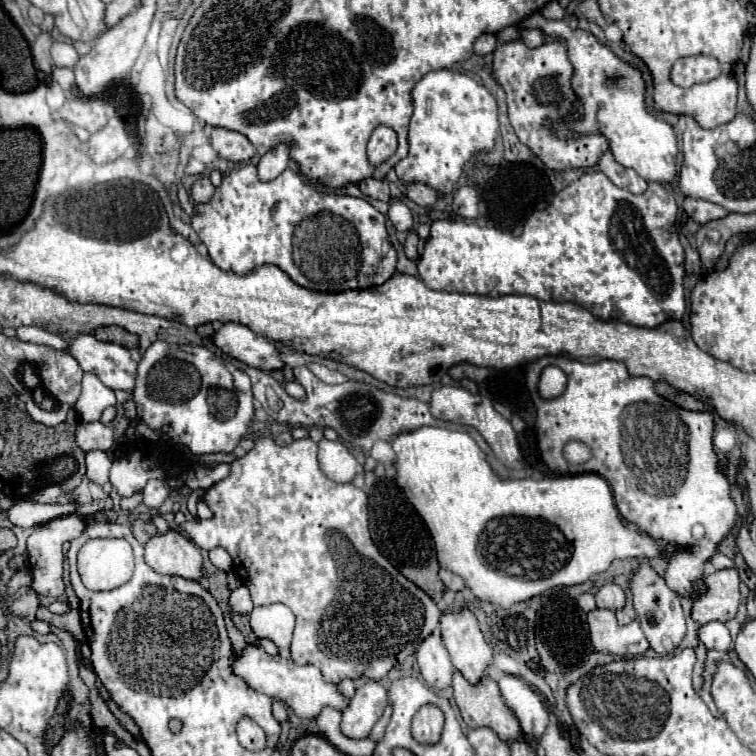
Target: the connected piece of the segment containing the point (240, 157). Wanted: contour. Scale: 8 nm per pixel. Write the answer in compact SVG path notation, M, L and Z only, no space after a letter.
M225 128L211 130L211 144L221 158L231 162L247 162L255 154L253 144L243 134Z

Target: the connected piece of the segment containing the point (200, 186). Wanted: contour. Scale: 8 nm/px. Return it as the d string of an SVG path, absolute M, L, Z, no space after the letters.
M199 176L191 188L193 202L207 202L213 196L213 184L207 176Z

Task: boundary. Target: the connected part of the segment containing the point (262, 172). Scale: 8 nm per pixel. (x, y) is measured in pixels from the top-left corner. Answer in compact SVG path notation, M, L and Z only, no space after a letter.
M277 144L273 150L269 150L267 154L261 156L257 170L259 170L259 178L261 180L273 180L277 178L287 166L289 166L291 158L289 158L289 146L285 144Z

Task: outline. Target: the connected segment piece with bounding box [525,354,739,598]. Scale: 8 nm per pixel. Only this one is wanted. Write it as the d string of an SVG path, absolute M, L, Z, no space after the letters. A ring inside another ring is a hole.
M545 356L525 364L525 382L531 394L531 400L537 408L538 445L543 462L551 468L553 474L581 474L595 472L603 476L613 490L613 498L619 514L633 522L641 534L651 536L661 546L689 546L689 550L673 550L667 556L665 582L667 586L687 598L695 598L707 590L703 572L705 564L715 556L717 546L731 534L739 514L735 500L731 498L731 482L725 472L719 470L719 458L713 452L713 414L711 412L691 412L675 406L657 394L655 382L651 378L637 378L627 372L627 366L617 360L597 360L597 362L579 362L567 356ZM545 364L559 366L567 374L567 388L561 396L553 400L543 400L533 386L537 386L539 374ZM569 440L581 440L591 448L591 458L585 464L569 464L563 458L563 446Z

